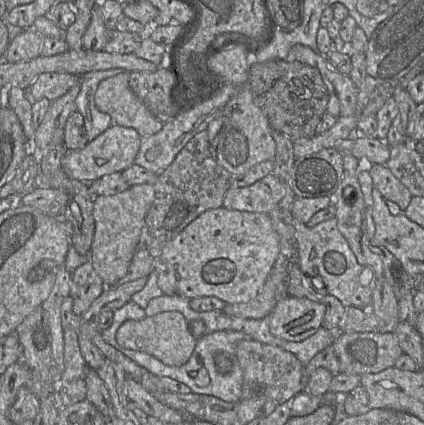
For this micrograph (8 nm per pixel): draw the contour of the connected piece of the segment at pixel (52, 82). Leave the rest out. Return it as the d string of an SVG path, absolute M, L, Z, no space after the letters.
M61 72L42 73L27 89L36 100L47 98L53 101L78 83L79 76L73 74Z

